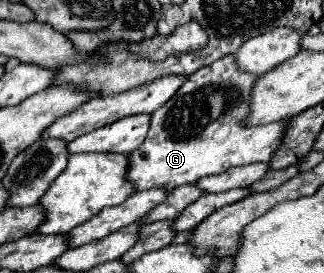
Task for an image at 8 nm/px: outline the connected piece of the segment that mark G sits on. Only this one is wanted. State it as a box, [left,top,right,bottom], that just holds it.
[126,55,286,191]

